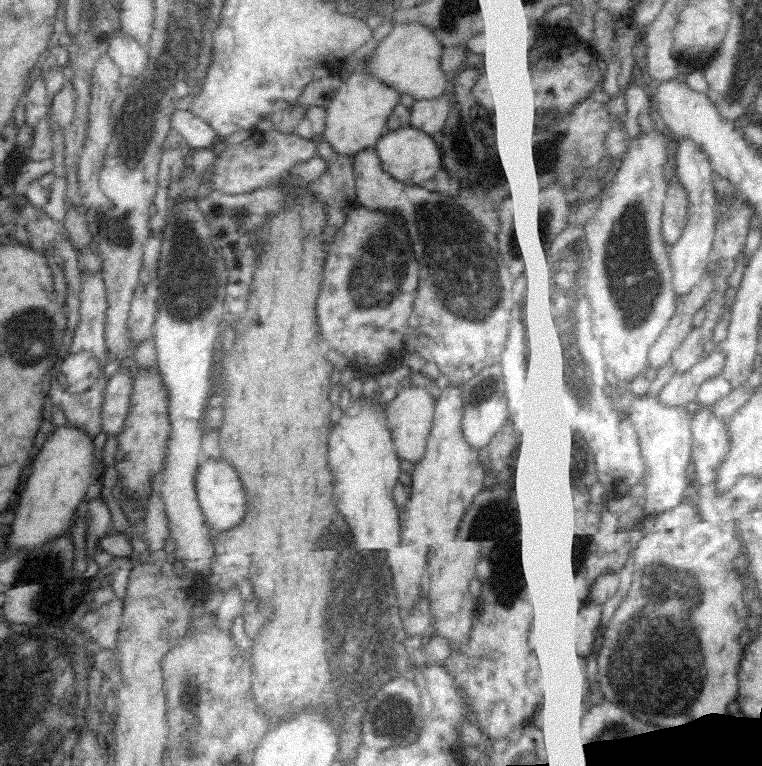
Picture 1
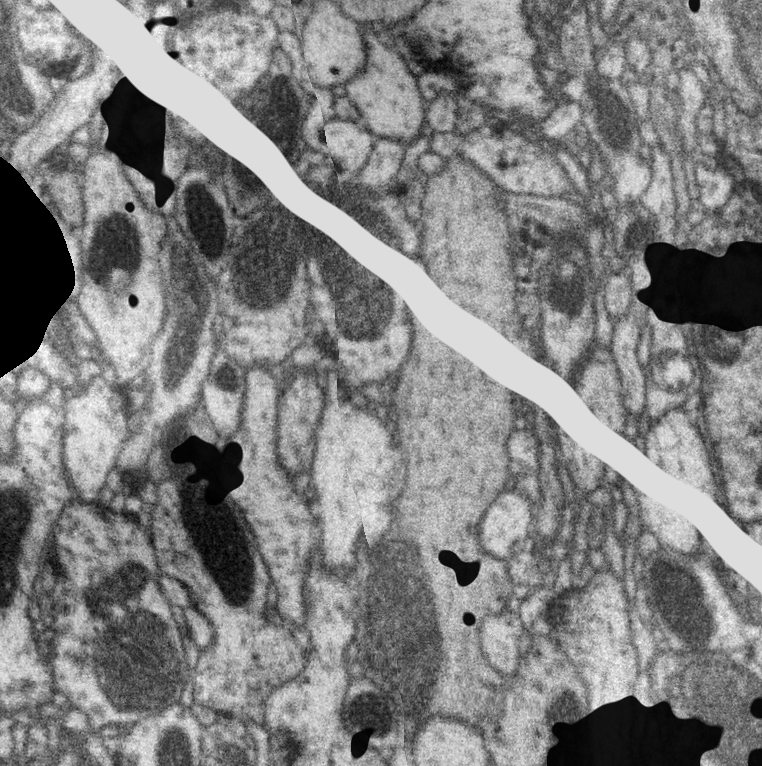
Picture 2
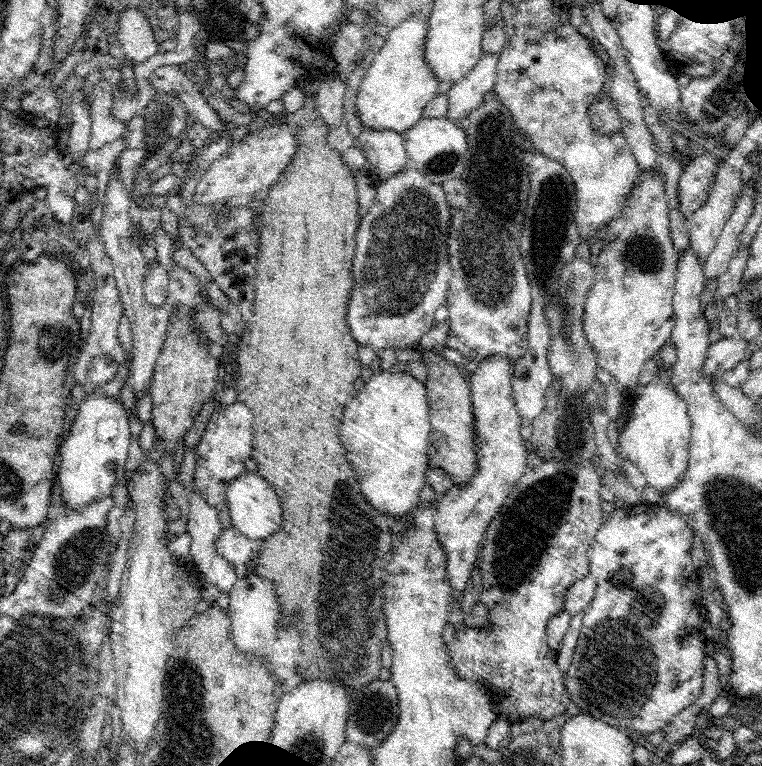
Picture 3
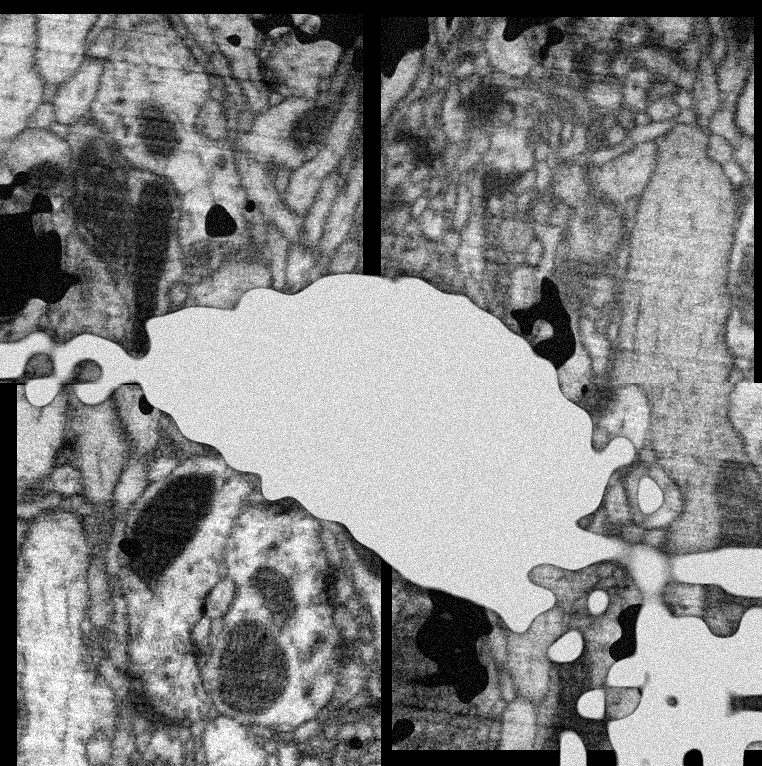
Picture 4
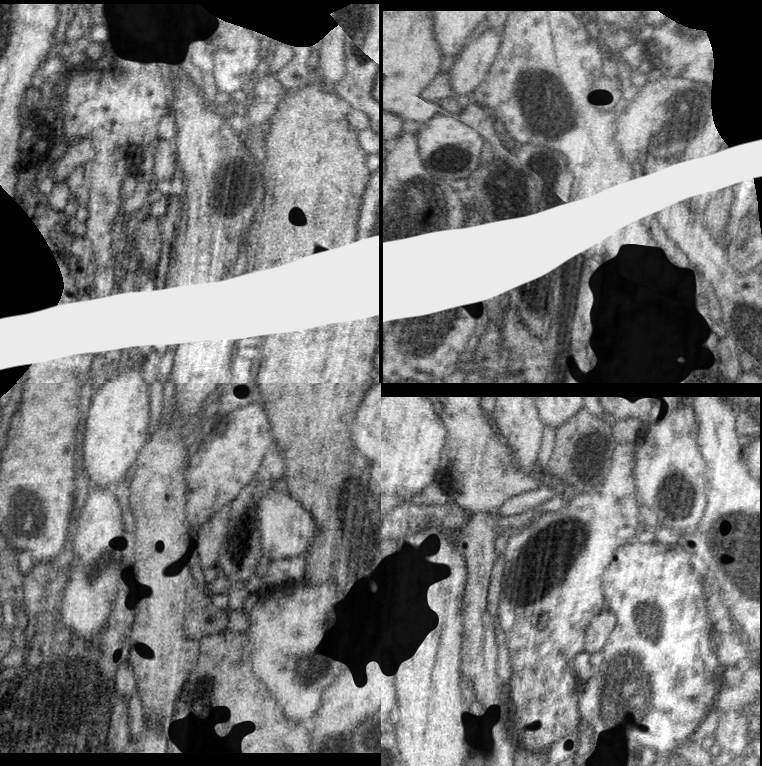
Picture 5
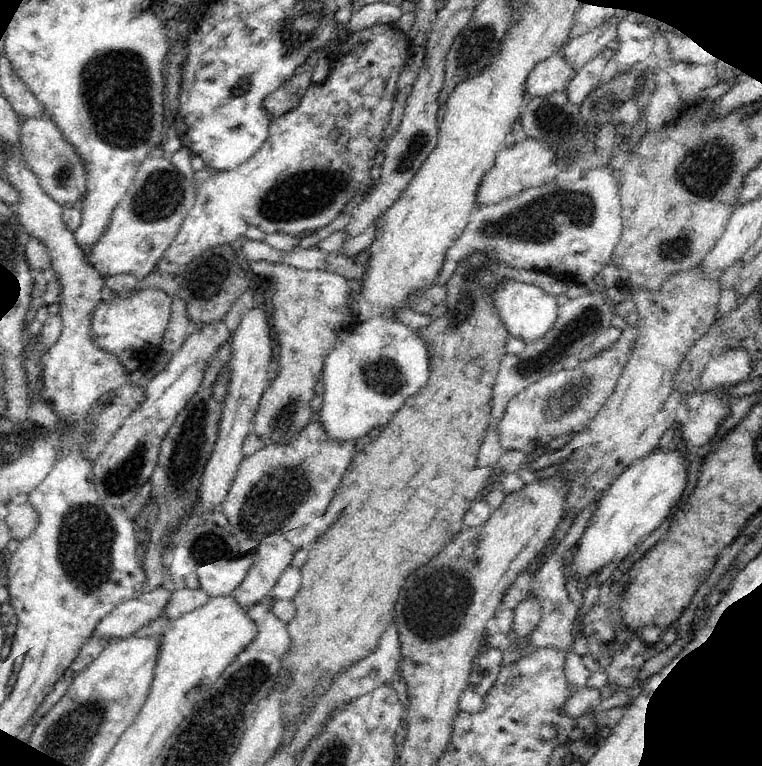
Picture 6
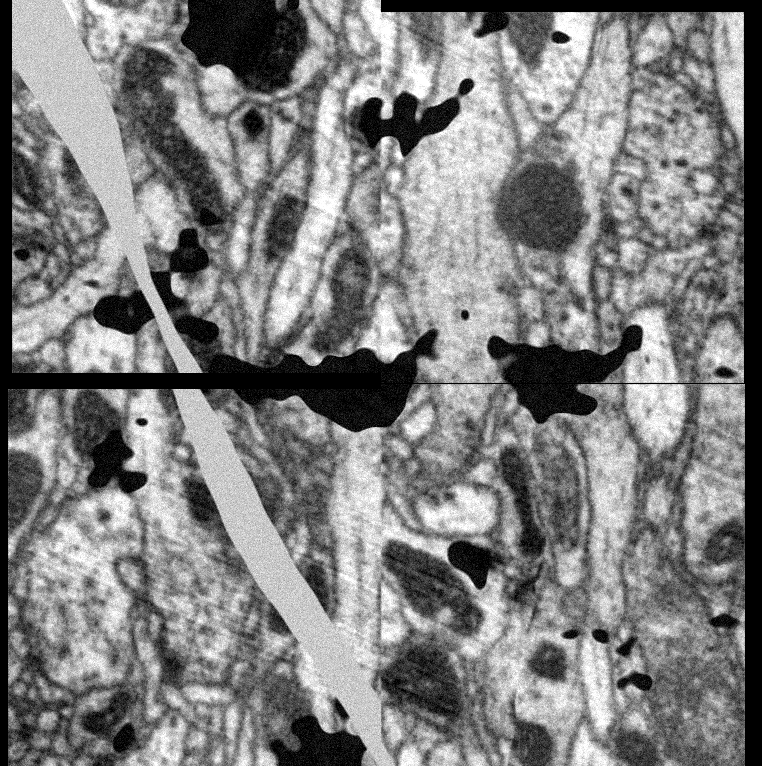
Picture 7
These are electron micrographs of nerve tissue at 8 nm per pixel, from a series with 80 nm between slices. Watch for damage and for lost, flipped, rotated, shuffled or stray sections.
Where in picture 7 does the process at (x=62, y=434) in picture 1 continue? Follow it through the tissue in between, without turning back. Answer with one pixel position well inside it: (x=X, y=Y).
(x=655, y=391)

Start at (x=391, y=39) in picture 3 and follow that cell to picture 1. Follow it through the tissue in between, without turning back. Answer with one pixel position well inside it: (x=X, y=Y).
(x=360, y=115)

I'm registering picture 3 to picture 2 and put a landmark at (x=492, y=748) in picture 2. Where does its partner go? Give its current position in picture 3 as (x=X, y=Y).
(x=261, y=722)

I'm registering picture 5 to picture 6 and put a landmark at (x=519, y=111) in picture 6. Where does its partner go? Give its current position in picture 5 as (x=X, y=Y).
(x=399, y=747)

